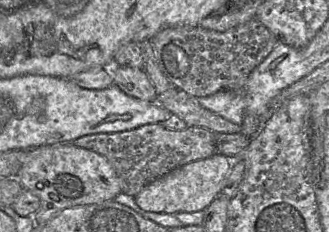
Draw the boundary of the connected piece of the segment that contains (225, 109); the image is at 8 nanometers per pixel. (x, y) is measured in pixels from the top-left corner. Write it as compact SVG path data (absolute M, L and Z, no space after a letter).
M277 43L271 53L251 72L245 85L240 90L222 90L215 94L199 97L198 102L204 108L223 118L242 125L245 112L251 111L260 118L271 115L271 101L285 88L292 85L308 73L312 66L313 56L306 58L302 53L296 53L299 48L283 43Z

